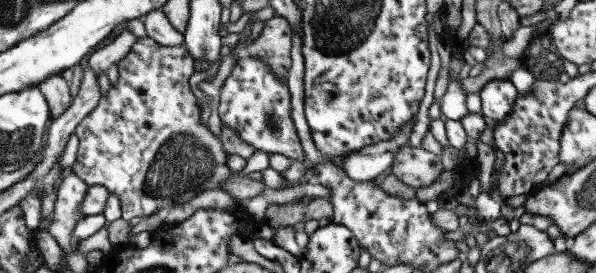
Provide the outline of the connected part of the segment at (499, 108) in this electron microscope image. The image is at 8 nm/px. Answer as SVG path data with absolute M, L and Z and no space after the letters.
M492 79L480 89L482 114L494 122L504 121L514 103L518 99L519 91L510 80Z

